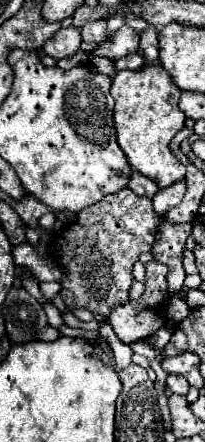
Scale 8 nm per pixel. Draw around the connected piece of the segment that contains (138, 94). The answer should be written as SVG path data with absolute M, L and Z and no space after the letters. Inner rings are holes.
M145 64L139 70L119 70L111 82L111 96L115 98L113 122L117 142L127 156L133 170L167 188L185 178L185 166L171 154L169 142L185 126L185 114L179 110L179 88L171 84L167 70L159 64Z

